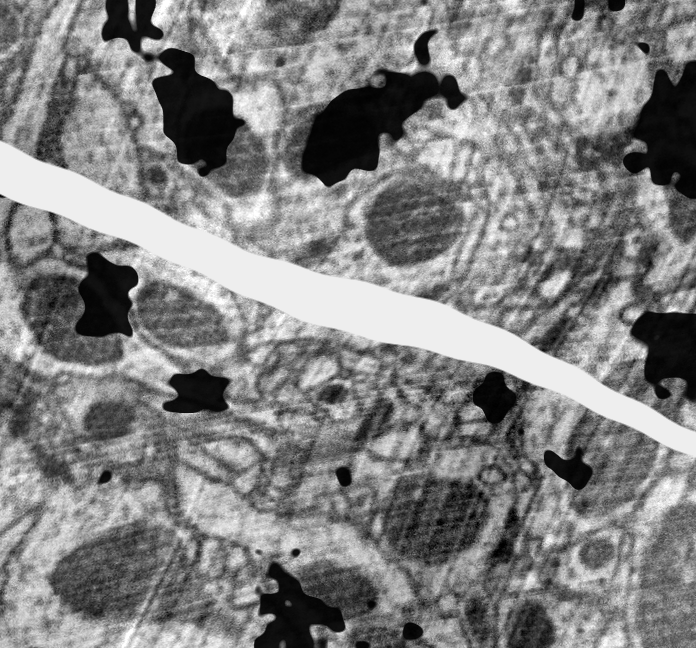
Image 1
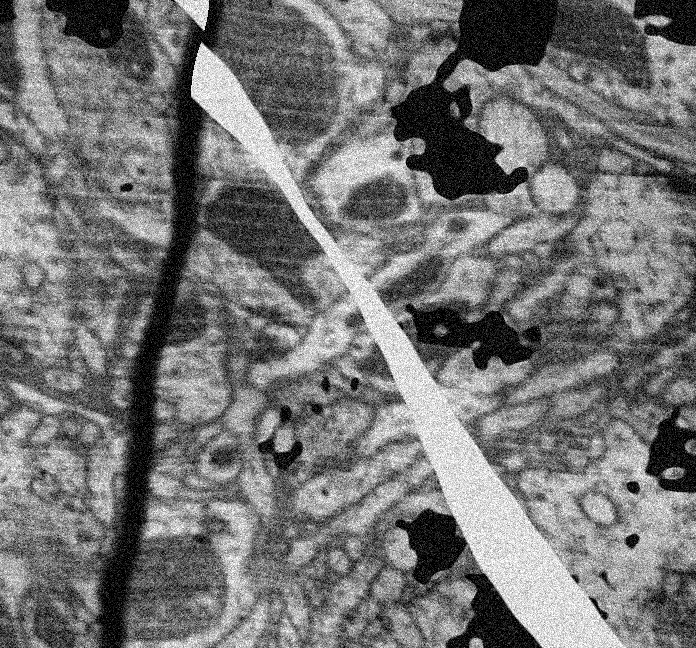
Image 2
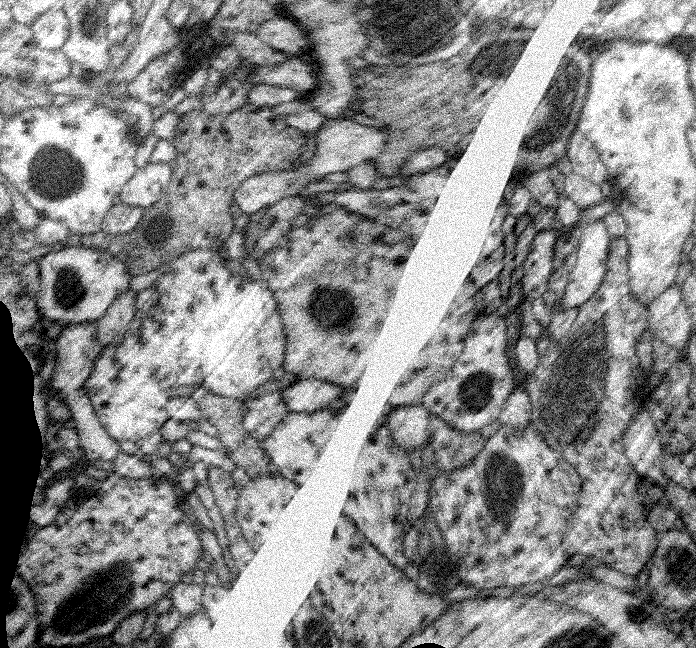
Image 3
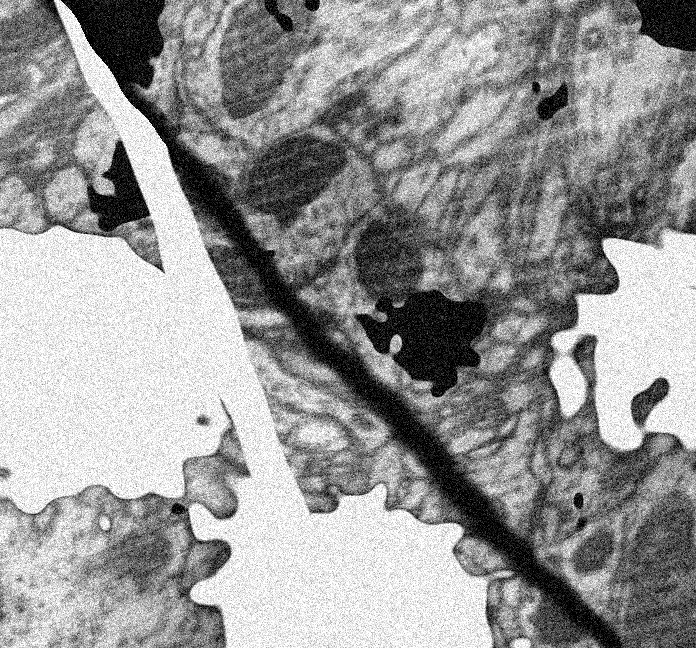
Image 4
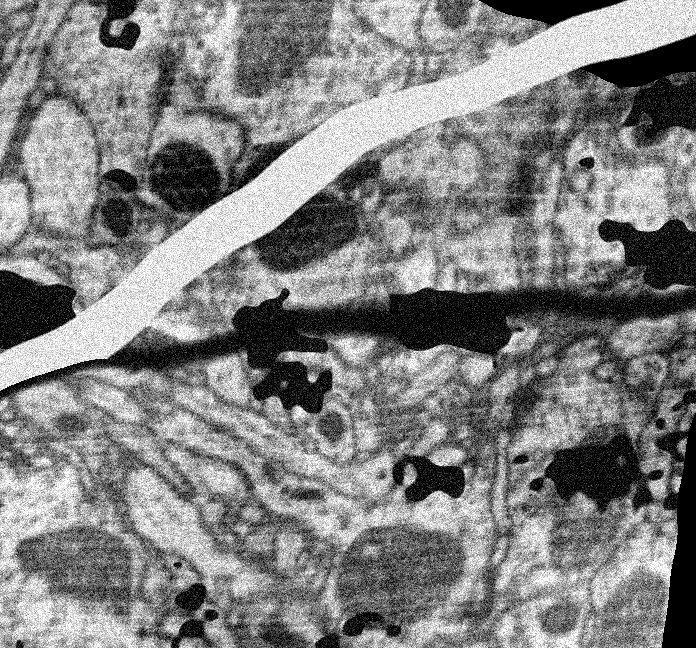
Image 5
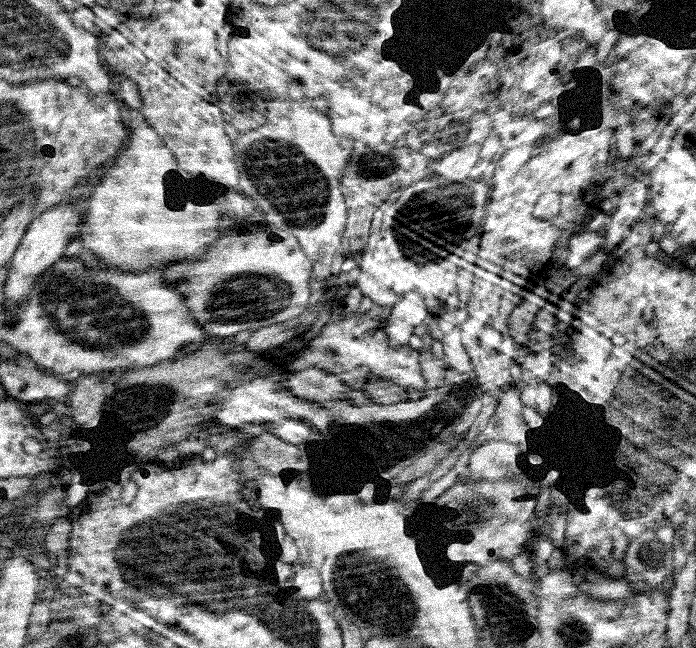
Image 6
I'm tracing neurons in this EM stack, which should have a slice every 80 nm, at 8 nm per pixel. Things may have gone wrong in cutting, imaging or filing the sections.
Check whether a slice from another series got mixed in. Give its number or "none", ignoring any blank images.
3

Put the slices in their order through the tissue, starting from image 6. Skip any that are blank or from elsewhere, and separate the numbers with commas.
6, 1, 5, 4, 2

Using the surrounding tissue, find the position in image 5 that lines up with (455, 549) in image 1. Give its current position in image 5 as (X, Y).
(412, 608)

